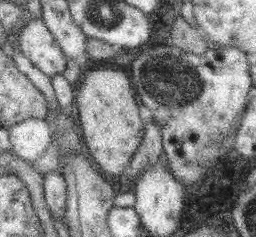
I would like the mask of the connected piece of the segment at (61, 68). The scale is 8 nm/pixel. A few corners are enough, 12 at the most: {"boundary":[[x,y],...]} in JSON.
{"boundary":[[40,18],[18,27],[17,43],[49,78],[66,59]]}

